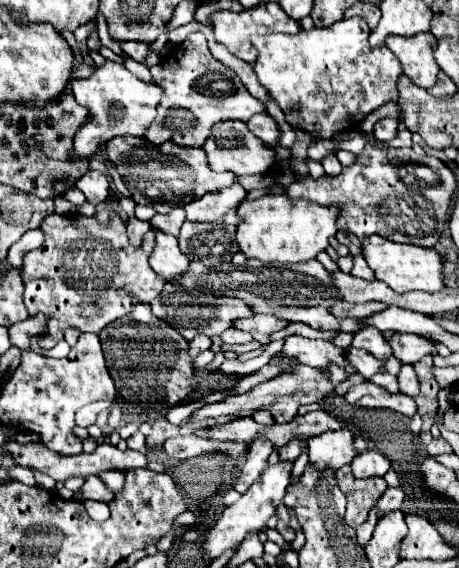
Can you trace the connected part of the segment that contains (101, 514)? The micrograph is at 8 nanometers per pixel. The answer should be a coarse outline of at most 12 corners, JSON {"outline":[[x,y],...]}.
{"outline":[[84,502],[86,512],[94,520],[106,520],[110,516],[108,504],[94,502]]}

